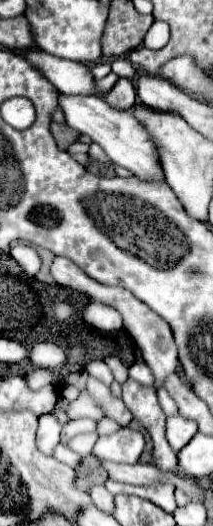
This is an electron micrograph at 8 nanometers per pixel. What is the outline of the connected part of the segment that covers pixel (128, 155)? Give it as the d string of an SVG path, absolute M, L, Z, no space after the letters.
M59 95L59 105L63 109L67 125L83 135L89 135L97 145L101 145L101 149L115 165L129 169L139 181L165 181L159 149L151 141L149 133L145 133L147 129L133 117L131 111L117 111L95 95Z

